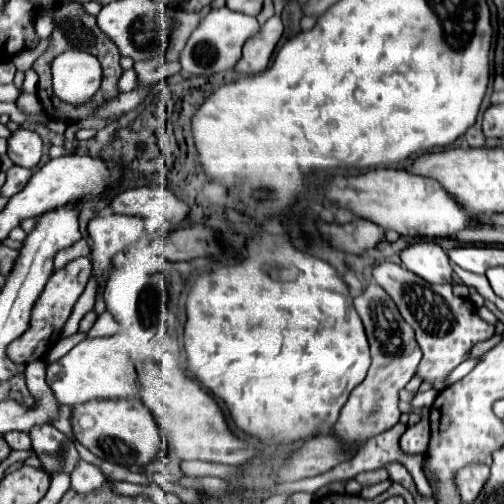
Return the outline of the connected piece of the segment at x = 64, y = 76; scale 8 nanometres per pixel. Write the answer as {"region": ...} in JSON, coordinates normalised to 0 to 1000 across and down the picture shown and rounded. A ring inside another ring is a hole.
{"region":[[[135,99],[103,123],[103,173],[111,190],[139,206],[175,202],[198,175],[198,123],[163,99]]]}

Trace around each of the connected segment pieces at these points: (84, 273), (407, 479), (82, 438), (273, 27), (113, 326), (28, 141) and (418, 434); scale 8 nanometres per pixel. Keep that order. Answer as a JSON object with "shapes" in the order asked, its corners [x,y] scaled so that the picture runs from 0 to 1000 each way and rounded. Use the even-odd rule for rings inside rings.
{"shapes":[[[[151,512],[151,516],[135,520],[127,532],[111,536],[103,544],[103,552],[95,552],[95,560],[91,560],[79,591],[71,595],[71,603],[63,611],[60,643],[56,643],[52,659],[40,671],[32,671],[32,675],[24,675],[16,683],[16,710],[28,722],[56,722],[56,718],[91,710],[95,694],[119,671],[119,659],[127,651],[127,639],[135,635],[135,627],[143,623],[143,611],[147,611],[151,595],[167,579],[179,544],[183,544],[183,520],[179,520],[179,512]]],[[[774,921],[774,925],[770,925],[770,937],[774,937],[774,952],[798,960],[806,972],[813,972],[813,964],[821,964],[821,952],[817,952],[817,944],[810,940],[810,933],[806,933],[802,925],[794,925],[794,921]]],[[[274,790],[183,794],[143,810],[143,857],[147,869],[187,905],[246,925],[294,925],[321,885],[321,861],[310,845],[310,833]]],[[[540,32],[520,52],[520,60],[484,87],[480,115],[464,139],[472,147],[512,147],[512,143],[528,139],[540,99],[544,99],[548,83],[556,79],[556,71],[560,71],[560,40],[556,40],[556,32]]],[[[210,615],[210,619],[202,619],[194,627],[194,635],[179,651],[175,667],[183,667],[183,671],[194,671],[194,667],[226,667],[234,659],[238,659],[238,643],[230,643],[226,631],[222,631],[222,623]]],[[[36,254],[24,274],[16,278],[16,310],[32,329],[44,333],[67,333],[79,321],[83,310],[83,274],[63,262],[63,258],[48,258]]],[[[837,829],[821,845],[810,845],[794,869],[794,885],[810,901],[841,901],[849,877],[853,877],[853,841],[845,829]]]]}

